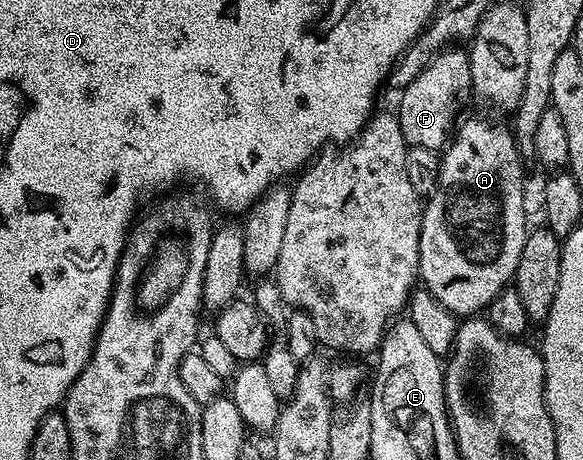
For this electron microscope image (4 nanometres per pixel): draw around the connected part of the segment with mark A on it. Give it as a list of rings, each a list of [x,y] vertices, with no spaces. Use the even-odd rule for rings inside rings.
[[[469,116],[456,125],[455,131],[447,145],[440,153],[440,168],[437,176],[437,189],[424,201],[421,209],[421,229],[419,230],[419,273],[420,283],[424,291],[430,292],[448,312],[458,318],[469,318],[480,310],[488,309],[489,303],[501,293],[504,288],[510,287],[516,274],[519,256],[523,251],[523,244],[527,235],[525,228],[525,168],[523,157],[517,149],[517,138],[508,123],[496,124],[493,120],[484,120],[481,116]]]

